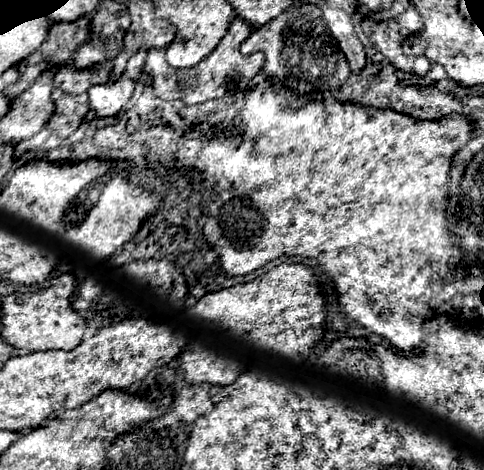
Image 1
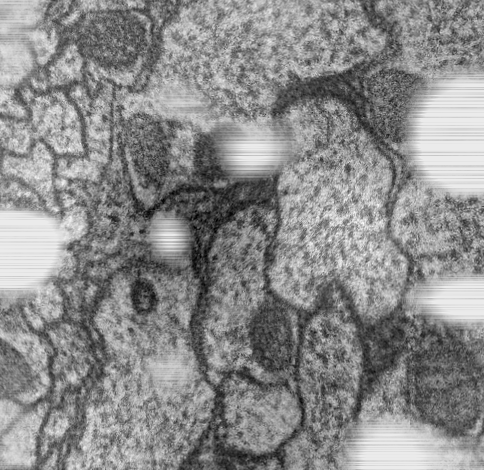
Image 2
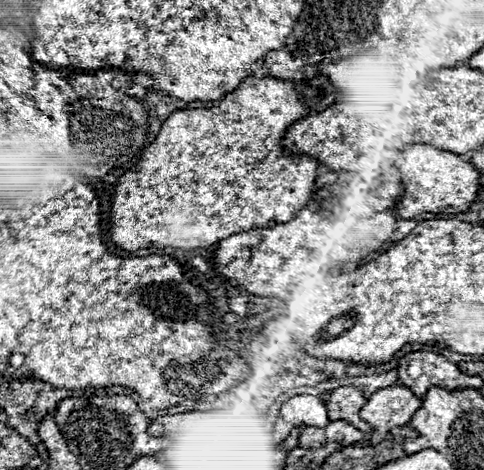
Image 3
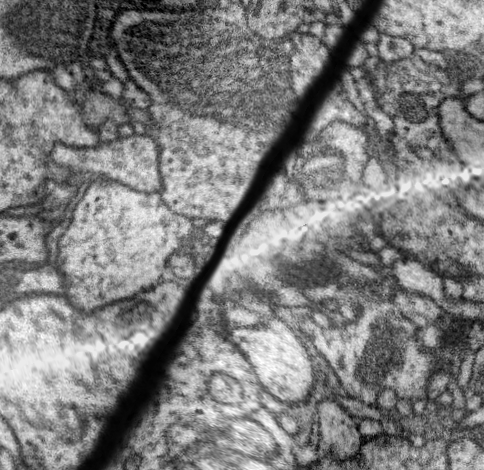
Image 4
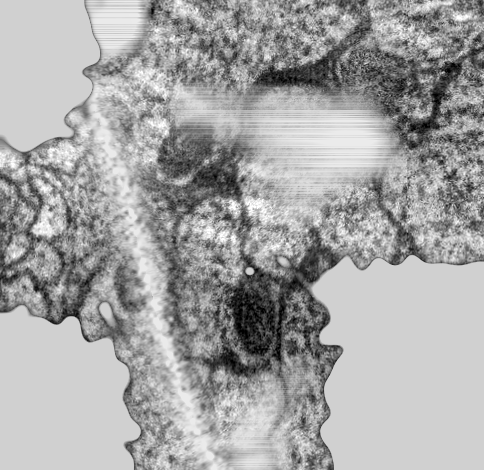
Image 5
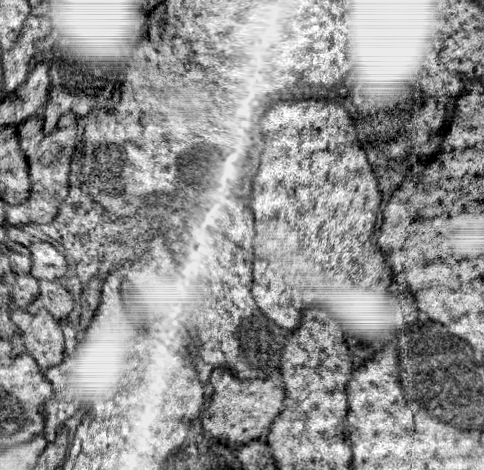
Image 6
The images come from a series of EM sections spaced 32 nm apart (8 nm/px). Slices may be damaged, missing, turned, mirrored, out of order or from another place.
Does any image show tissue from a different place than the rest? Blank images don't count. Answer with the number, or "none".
4

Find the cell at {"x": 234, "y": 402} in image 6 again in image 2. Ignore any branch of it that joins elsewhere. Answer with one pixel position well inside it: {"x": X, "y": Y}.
{"x": 259, "y": 416}

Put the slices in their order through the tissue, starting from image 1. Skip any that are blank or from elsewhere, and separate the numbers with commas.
1, 6, 3, 5, 2

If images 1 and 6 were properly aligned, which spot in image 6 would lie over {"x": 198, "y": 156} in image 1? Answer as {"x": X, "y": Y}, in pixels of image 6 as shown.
{"x": 127, "y": 191}

